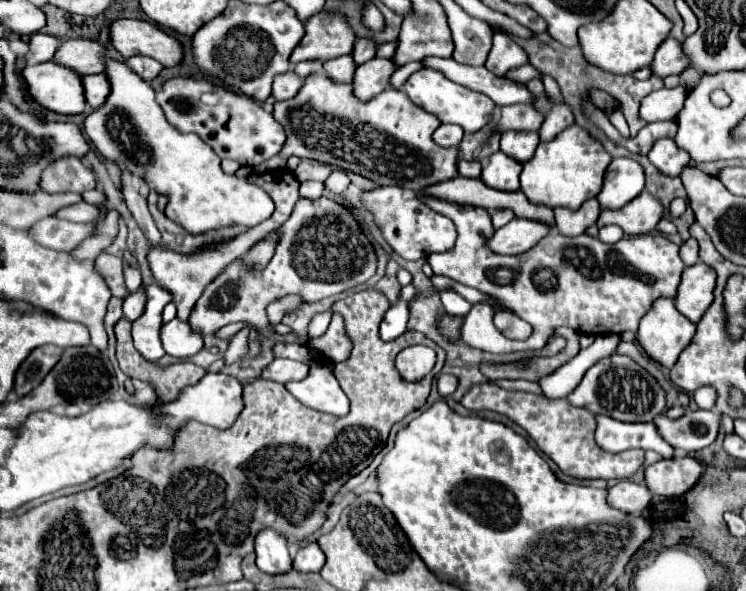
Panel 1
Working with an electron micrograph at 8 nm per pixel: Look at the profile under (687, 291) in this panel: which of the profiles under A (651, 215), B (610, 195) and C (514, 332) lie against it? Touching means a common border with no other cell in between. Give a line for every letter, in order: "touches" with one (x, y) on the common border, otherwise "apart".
A: apart
B: apart
C: apart

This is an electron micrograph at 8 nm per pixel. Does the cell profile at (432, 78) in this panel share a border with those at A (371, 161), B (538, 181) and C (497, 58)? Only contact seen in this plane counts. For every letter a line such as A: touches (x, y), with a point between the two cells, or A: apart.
A: touches (420, 107)
B: apart
C: apart

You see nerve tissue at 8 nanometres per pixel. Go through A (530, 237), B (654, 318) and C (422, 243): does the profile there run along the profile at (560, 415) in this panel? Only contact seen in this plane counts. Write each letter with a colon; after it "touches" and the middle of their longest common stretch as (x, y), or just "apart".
A: apart
B: apart
C: apart

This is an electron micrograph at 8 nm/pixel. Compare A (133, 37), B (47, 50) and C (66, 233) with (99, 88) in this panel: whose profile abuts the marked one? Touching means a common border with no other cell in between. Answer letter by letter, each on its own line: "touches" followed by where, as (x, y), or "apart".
A: apart
B: apart
C: apart

